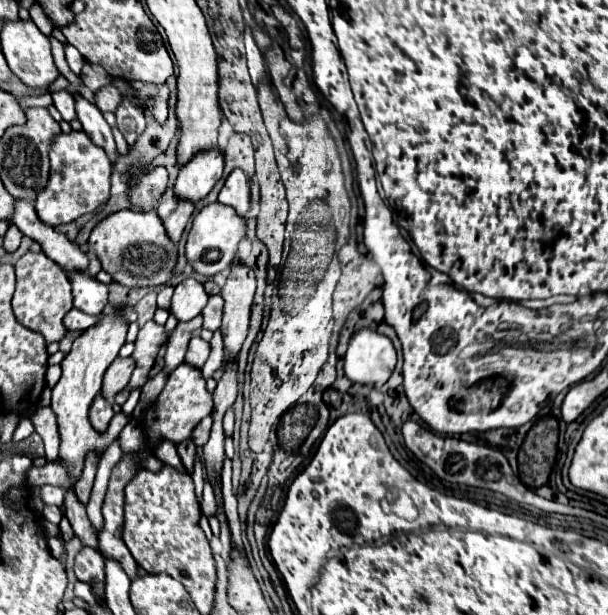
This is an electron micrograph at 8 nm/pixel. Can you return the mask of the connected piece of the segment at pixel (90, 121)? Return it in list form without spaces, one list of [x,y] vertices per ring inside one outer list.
[[[69,89],[73,99],[75,99],[75,111],[77,111],[77,119],[81,121],[83,125],[83,131],[87,135],[91,135],[91,139],[103,147],[109,155],[109,159],[115,163],[117,159],[117,151],[115,151],[115,139],[113,139],[113,133],[111,133],[111,127],[109,123],[103,119],[103,113],[93,105],[89,103],[83,95],[79,95],[77,91]]]

